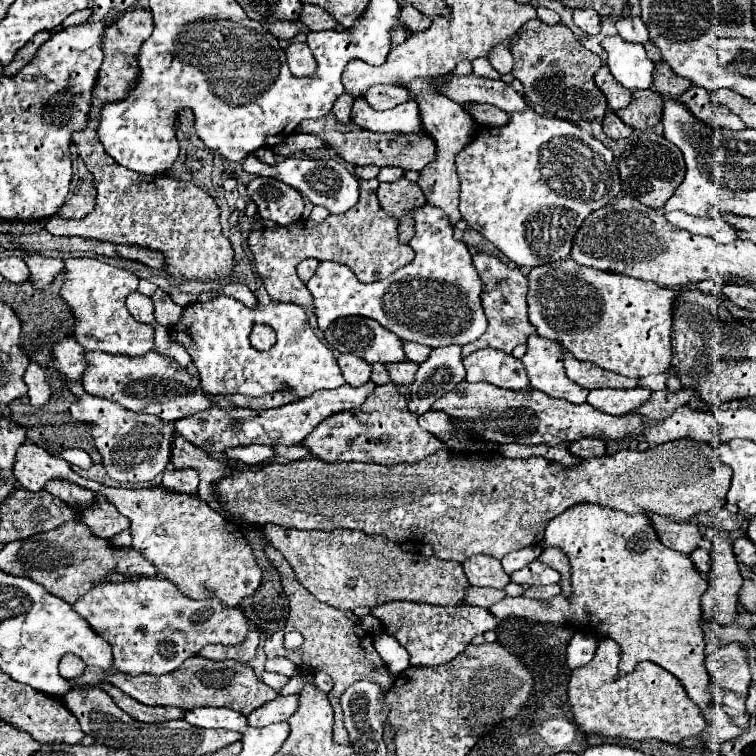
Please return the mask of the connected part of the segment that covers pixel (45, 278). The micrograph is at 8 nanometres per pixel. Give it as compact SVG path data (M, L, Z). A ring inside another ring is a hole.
M29 254L29 256L25 256L25 262L27 262L29 270L31 270L29 282L37 290L41 290L43 286L51 284L55 280L55 276L63 270L63 260L41 256L41 254Z

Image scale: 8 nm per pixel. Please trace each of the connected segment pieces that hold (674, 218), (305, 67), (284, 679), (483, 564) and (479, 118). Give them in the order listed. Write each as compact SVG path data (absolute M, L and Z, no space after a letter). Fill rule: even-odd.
M675 210L675 212L665 212L665 218L673 224L673 226L679 226L679 228L685 228L693 234L705 234L705 236L711 236L719 242L733 242L737 236L735 236L735 230L723 222L721 218L697 218L697 216L689 216L681 210Z
M305 42L289 44L285 54L287 54L287 64L293 76L313 76L317 62Z
M263 672L263 682L279 692L289 682L289 676L283 676L279 672Z
M471 556L463 562L463 570L471 586L491 586L491 588L505 588L511 578L501 568L499 560L493 560L491 556Z
M471 104L469 114L477 124L483 124L483 126L503 126L509 120L509 116L503 110L491 104Z

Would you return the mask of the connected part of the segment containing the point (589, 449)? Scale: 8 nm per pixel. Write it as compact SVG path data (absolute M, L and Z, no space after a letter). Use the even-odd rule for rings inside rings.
M583 438L569 446L569 452L577 458L595 458L605 454L605 442L599 438Z

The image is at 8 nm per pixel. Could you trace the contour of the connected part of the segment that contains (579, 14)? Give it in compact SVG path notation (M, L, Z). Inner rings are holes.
M573 10L573 20L587 34L601 32L601 16L595 10Z

